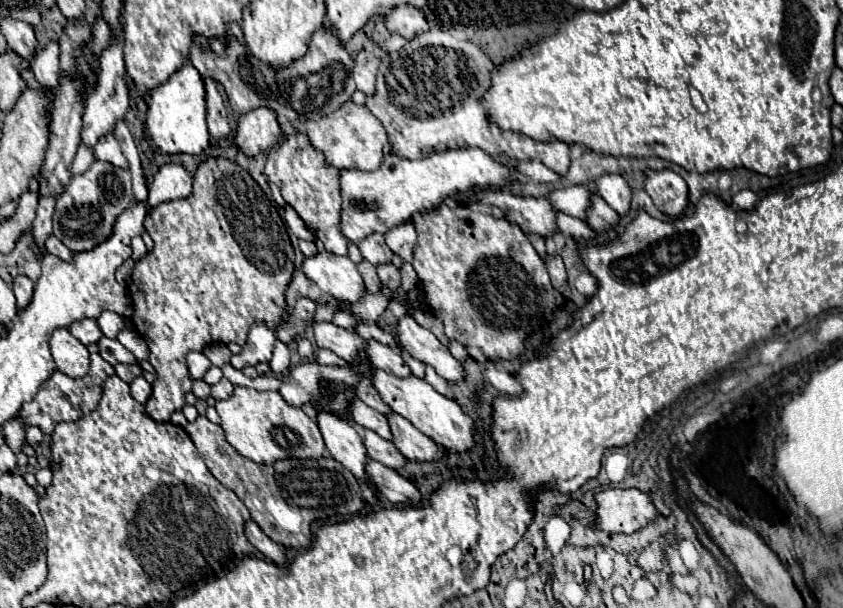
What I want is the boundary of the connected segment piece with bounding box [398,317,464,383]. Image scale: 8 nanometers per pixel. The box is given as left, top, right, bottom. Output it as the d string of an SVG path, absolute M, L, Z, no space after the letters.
M402 317L398 321L398 341L412 357L424 361L426 365L432 365L444 379L454 383L460 383L464 379L462 361L458 361L432 331L420 327L412 317Z

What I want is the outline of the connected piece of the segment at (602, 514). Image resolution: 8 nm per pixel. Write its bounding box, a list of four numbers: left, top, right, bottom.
[592,489,656,533]

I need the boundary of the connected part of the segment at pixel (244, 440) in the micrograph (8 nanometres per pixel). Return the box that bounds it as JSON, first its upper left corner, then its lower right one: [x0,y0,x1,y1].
[216,387,324,465]

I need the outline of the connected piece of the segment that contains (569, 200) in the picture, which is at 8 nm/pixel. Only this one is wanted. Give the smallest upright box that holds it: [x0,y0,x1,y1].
[550,185,592,219]

